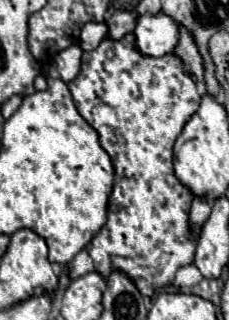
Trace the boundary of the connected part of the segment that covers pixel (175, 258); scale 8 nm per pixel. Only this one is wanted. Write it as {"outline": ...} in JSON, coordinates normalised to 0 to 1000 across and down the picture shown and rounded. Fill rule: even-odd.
{"outline":[[[546,109],[546,122],[520,128],[459,116],[424,153],[371,159],[345,234],[293,266],[345,359],[432,416],[432,447],[476,478],[502,522],[502,578],[476,616],[467,697],[380,766],[415,847],[450,866],[476,866],[502,847],[546,853],[624,928],[668,928],[686,903],[755,878],[773,841],[834,828],[852,803],[860,753],[825,728],[825,647],[843,609],[755,541],[755,447],[834,372],[843,347],[860,347],[860,322],[878,309],[843,247],[808,228],[799,197],[764,172],[712,172],[694,184],[624,178],[581,147],[581,122],[555,116],[581,109]]]}

